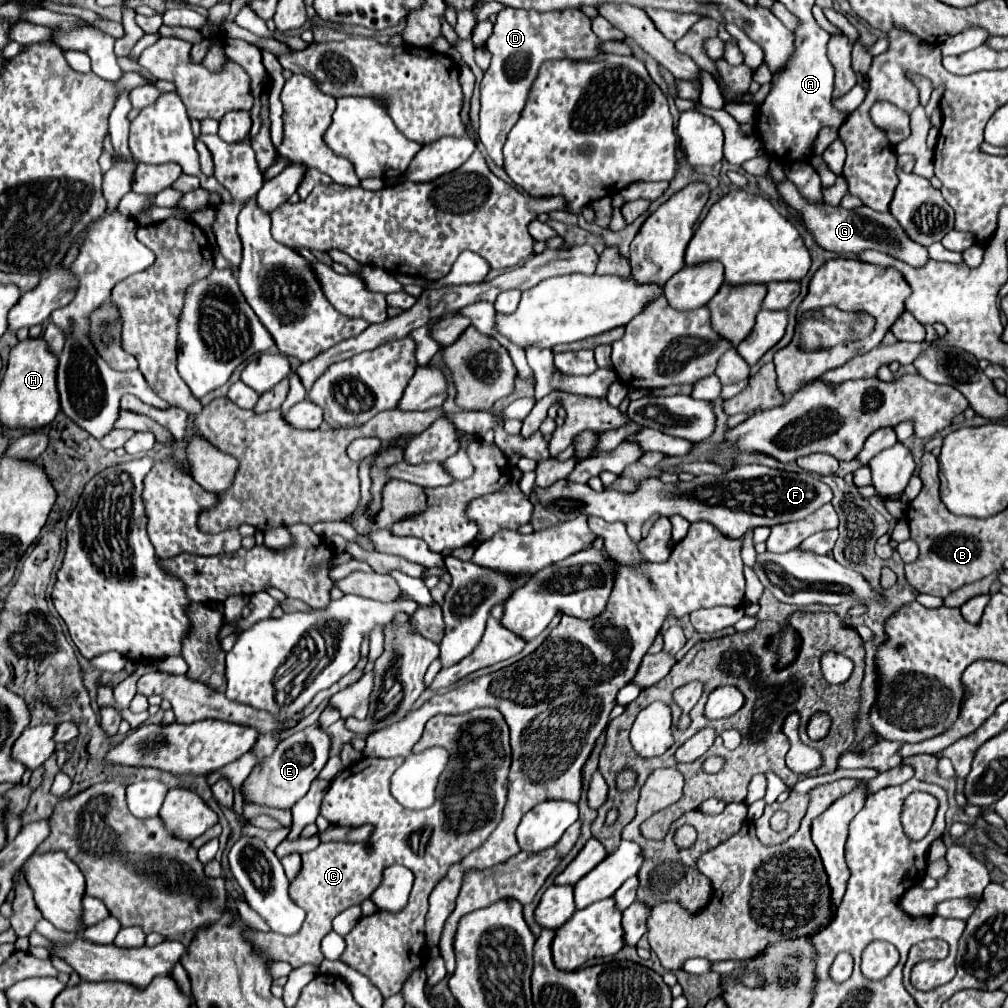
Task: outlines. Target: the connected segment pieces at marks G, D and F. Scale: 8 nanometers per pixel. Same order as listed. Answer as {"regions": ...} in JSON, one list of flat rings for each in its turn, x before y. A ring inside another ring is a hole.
{"regions":[[[786,180,784,184,776,184,778,186,778,192,780,196,792,206,796,208,800,214,802,214,802,220,808,228,808,232,814,236,814,240,826,248,826,250,832,250,836,254,844,254,844,256,850,256,850,254,858,254,860,250,866,250,866,248,874,248,874,250,880,250,880,252,886,252,886,254,892,254,912,266,920,266,920,264,926,264,928,260,928,252,924,246,920,244,914,244,906,232,900,228,900,224,892,218,892,214,880,214,880,212,874,212,872,208,858,208,858,210,846,210,842,206,834,208,834,206,828,206,826,210,826,204,808,204,796,190,796,186]],[[504,8,498,12,492,36,486,42,486,48,492,54,490,68,484,72,480,86,480,126,478,136,484,144,488,156,496,166,504,166,502,146,508,132,518,122,520,112,526,104,528,90,538,76,538,68,546,60,570,58,570,60,590,60,594,58,596,44,600,38,590,30,590,18,582,12,528,12,518,8]],[[736,464,736,468,724,476,696,476,692,482,678,484,664,484,658,478,650,478,644,480,634,494,620,494,614,490,594,492,588,484,576,484,570,480,558,480,548,488,534,486,532,492,538,502,546,506,546,510,554,512,562,522,574,520,584,512,590,516,600,516,606,522,626,522,628,534,636,544,642,540,642,522,656,512,660,516,680,514,688,522,706,520,722,534,740,538,746,530,754,530,758,526,776,526,782,522,802,520,832,500,832,490,808,472,782,472,762,464]]]}

